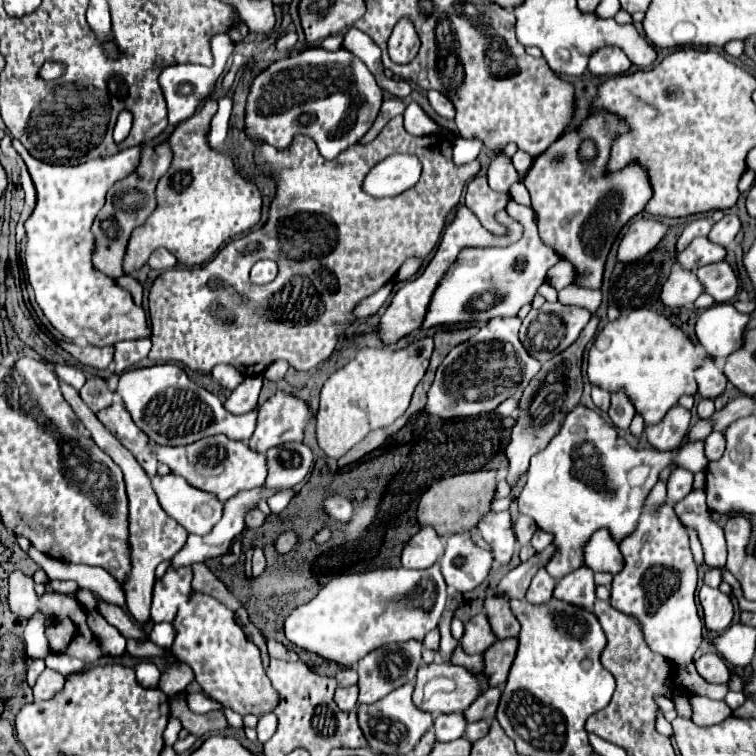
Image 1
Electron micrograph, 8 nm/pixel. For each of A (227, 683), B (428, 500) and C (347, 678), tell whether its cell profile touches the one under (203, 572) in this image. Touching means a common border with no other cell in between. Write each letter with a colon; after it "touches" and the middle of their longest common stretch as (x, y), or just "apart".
A: touches (215, 597)
B: apart
C: apart

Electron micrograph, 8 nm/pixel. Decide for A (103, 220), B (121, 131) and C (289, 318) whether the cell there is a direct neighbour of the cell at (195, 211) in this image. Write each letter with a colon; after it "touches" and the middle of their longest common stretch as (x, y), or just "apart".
A: touches (155, 205)
B: apart
C: touches (229, 241)

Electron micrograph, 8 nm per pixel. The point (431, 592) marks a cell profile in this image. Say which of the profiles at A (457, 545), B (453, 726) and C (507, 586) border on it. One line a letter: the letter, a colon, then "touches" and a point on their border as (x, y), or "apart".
A: touches (443, 577)
B: apart
C: apart

